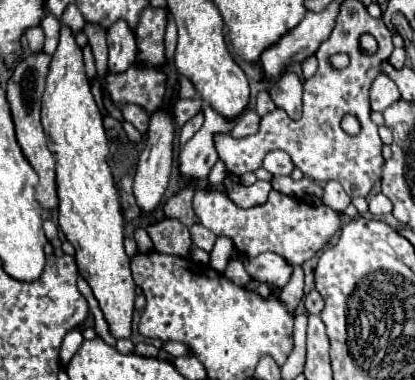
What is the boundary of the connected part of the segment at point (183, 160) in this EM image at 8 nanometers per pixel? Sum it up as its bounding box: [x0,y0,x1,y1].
[177,103,235,183]

